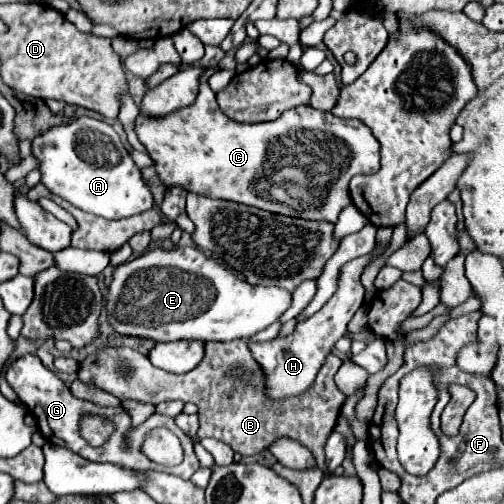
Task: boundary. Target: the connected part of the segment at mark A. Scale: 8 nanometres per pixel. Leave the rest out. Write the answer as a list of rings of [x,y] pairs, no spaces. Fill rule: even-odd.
[[[78,116],[72,124],[50,128],[32,140],[32,154],[40,160],[42,184],[84,212],[120,220],[154,208],[152,192],[140,168],[132,162],[114,128],[102,120]]]

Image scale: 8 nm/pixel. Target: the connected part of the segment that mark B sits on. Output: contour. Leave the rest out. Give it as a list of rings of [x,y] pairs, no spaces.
[[[246,340],[206,344],[202,362],[186,374],[170,374],[154,368],[138,350],[104,346],[86,356],[86,360],[80,364],[78,378],[114,394],[118,400],[134,398],[150,404],[160,404],[164,400],[194,402],[200,416],[198,438],[216,438],[224,444],[230,444],[234,452],[240,452],[242,456],[254,456],[266,450],[274,438],[290,436],[304,444],[314,454],[316,464],[326,472],[324,444],[334,430],[340,408],[346,400],[346,396],[334,384],[334,374],[338,372],[340,364],[342,360],[330,352],[312,388],[300,396],[284,400],[272,400],[266,396],[264,372],[260,366],[256,366],[256,360],[252,360]]]

